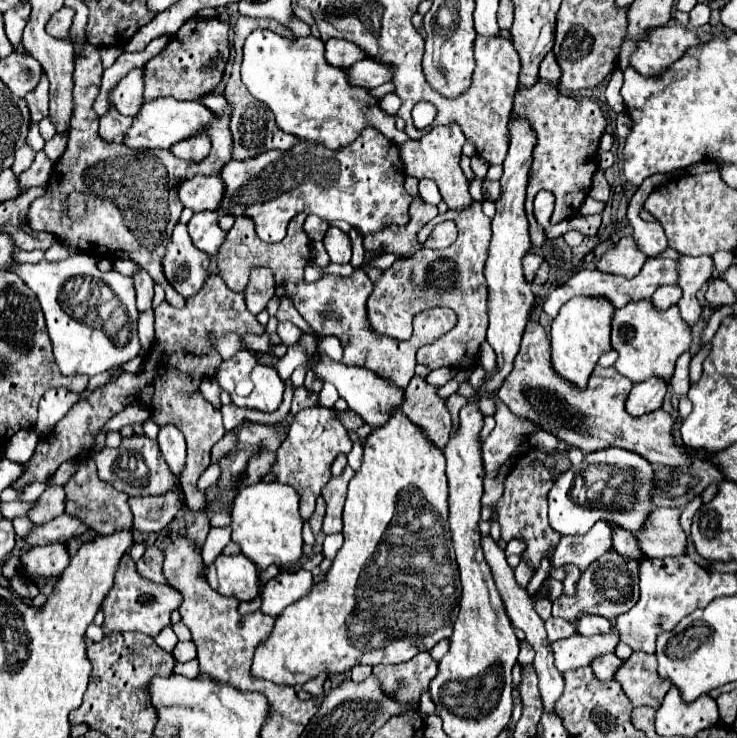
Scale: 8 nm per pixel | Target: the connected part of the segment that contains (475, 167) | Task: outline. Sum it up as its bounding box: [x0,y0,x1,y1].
[470,155,489,179]

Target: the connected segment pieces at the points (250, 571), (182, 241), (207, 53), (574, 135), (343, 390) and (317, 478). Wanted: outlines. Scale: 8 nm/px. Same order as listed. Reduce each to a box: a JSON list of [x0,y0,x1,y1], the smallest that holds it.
[[202,554,260,602],[162,224,210,298],[144,18,230,100],[514,82,606,248],[308,352,404,426],[272,406,352,520]]

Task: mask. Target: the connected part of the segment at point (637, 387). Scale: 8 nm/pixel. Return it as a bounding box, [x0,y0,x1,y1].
[626,380,668,416]

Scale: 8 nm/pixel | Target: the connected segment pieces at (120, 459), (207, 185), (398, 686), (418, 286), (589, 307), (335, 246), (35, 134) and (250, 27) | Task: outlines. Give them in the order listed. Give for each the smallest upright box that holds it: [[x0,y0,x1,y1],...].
[[94,434,174,496],[178,176,224,212],[372,652,438,702],[366,202,490,370],[550,296,614,390],[324,228,352,264],[26,122,44,152],[234,18,295,50]]

